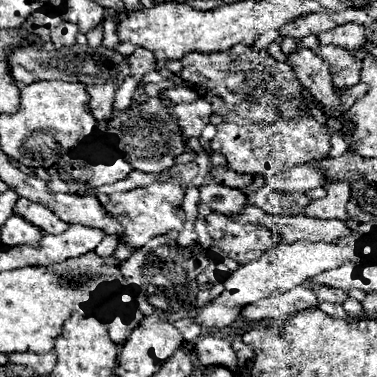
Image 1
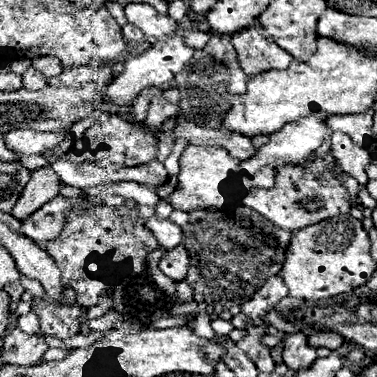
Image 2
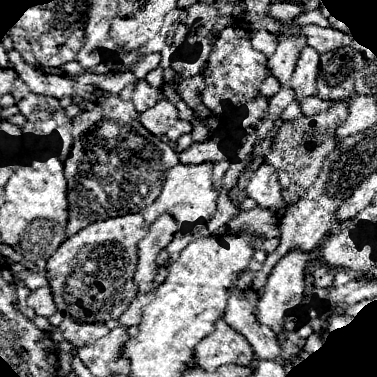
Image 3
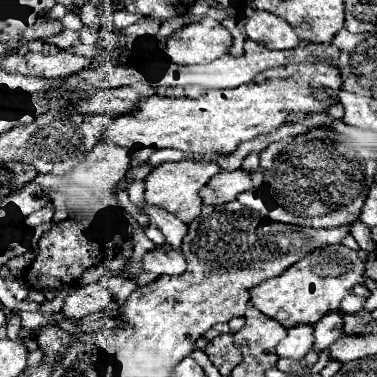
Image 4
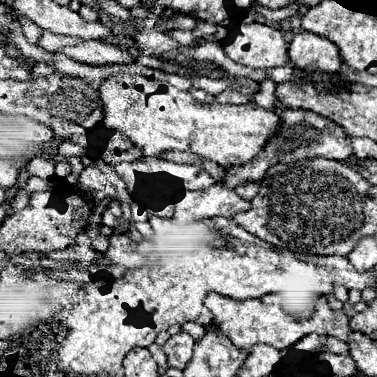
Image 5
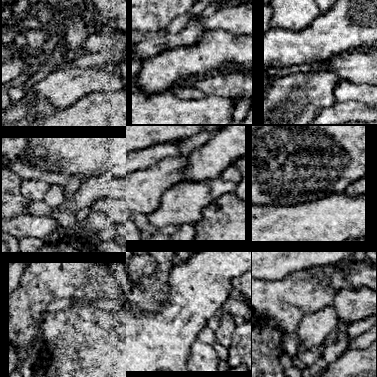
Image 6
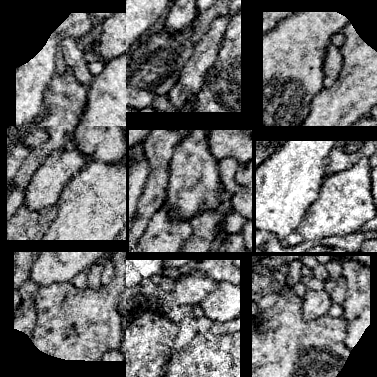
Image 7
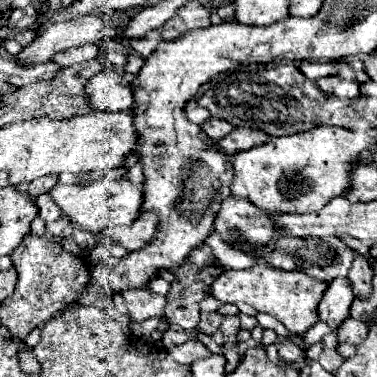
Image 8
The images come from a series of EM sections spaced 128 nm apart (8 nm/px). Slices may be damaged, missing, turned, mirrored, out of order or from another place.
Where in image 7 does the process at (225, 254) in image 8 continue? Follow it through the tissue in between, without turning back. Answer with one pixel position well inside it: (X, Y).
(234, 223)

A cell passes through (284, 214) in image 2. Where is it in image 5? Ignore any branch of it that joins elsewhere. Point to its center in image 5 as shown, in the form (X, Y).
(320, 207)

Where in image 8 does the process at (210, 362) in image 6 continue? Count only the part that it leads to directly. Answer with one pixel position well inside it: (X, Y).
(192, 350)

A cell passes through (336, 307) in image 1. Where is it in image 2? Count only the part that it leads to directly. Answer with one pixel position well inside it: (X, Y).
(52, 66)

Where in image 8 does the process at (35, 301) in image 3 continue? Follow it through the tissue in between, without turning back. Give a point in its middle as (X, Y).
(367, 187)

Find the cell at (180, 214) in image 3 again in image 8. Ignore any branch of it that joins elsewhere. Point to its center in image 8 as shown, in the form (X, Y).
(106, 204)

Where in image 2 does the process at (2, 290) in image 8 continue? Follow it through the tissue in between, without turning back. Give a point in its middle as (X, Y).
(43, 226)

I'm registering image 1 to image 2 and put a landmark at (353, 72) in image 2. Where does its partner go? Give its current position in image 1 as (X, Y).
(23, 304)

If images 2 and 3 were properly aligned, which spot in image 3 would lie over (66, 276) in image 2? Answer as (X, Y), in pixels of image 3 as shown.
(233, 44)

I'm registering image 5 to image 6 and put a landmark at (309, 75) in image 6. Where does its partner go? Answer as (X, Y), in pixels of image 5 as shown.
(324, 111)

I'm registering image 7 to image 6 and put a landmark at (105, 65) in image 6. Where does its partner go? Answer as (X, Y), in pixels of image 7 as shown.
(48, 154)

